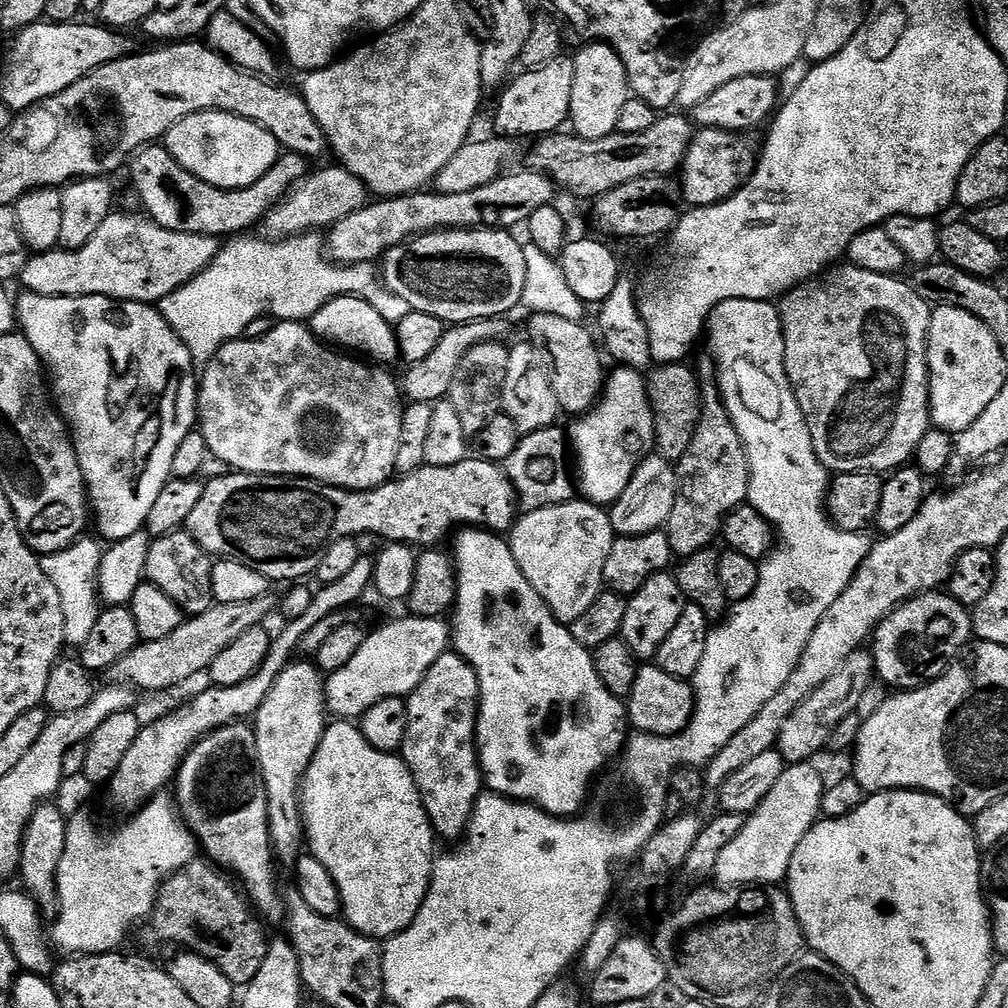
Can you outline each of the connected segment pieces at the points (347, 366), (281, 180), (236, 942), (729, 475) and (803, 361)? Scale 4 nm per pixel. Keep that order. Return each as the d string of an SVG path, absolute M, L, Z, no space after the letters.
M280 322L262 338L231 340L229 344L222 346L222 350L218 350L218 354L214 354L212 361L203 369L202 379L198 384L198 431L206 438L209 453L215 459L217 456L222 463L229 464L229 469L252 472L256 476L301 476L303 480L317 480L319 484L332 484L335 488L347 488L350 492L365 492L388 483L396 472L398 434L402 434L405 405L400 404L401 385L397 377L395 380L388 371L387 367L373 366L355 355L333 350L307 323Z
M149 146L140 149L132 157L130 169L132 168L132 184L136 187L136 192L140 195L141 202L144 203L145 209L143 208L143 211L158 226L162 226L166 230L185 232L186 234L236 238L241 234L251 233L253 231L252 227L255 224L257 227L267 216L270 209L280 203L298 181L309 175L310 167L308 168L308 164L309 161L305 157L296 152L288 152L281 155L280 159L274 162L274 166L270 166L270 170L266 170L266 174L262 174L262 178L258 178L258 182L254 182L245 188L219 188L194 174L190 174L190 170L186 170L171 156L167 147Z
M193 858L160 885L156 906L143 925L142 931L152 944L177 944L177 949L205 956L222 970L222 974L226 974L226 978L230 978L232 984L247 986L258 974L262 962L266 962L270 936L264 933L264 927L265 921L250 907L245 893L217 865L204 858Z
M708 382L703 385L700 402L700 417L698 426L694 430L694 438L686 450L686 454L675 465L676 469L676 501L674 510L670 510L670 518L666 525L668 541L672 547L672 555L676 558L685 558L698 554L698 550L709 547L712 539L721 535L724 519L734 509L740 507L748 498L750 490L750 462L748 452L744 449L742 438L726 410L723 400L720 399L720 390L715 383Z
M845 263L844 268L841 266L833 266L820 273L813 280L807 280L805 284L800 284L797 288L792 289L787 296L779 301L780 310L780 330L782 333L782 363L786 365L786 374L788 380L792 384L792 392L796 396L798 406L802 410L802 414L808 423L810 430L810 438L814 442L814 450L818 454L818 458L822 462L822 466L827 468L829 473L839 474L842 472L870 472L873 474L888 474L898 468L903 468L915 457L918 450L918 442L922 442L922 438L928 433L928 429L932 424L932 411L930 410L930 402L928 401L928 331L930 330L930 318L932 317L932 308L928 301L918 298L918 294L914 294L911 283L905 282L903 279L895 276L883 276L882 274L870 274L870 270L862 270L854 267L853 264Z

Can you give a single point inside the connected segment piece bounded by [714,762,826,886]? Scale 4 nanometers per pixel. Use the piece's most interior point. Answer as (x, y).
(761, 855)

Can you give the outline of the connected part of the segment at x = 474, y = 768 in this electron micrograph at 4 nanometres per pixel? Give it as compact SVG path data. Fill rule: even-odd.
M446 651L440 655L438 662L434 662L434 666L430 666L424 681L406 699L406 742L399 755L418 786L433 833L441 841L459 841L468 830L476 799L486 788L484 772L480 769L480 754L476 750L476 714L480 707L480 683L476 671L456 651Z

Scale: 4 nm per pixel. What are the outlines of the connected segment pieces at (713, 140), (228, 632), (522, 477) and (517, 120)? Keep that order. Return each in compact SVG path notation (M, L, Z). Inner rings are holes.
M700 128L696 135L693 135L692 145L684 159L684 167L682 169L682 191L685 201L692 208L712 208L715 204L720 204L723 200L728 200L733 196L742 185L748 183L753 171L756 167L758 159L757 153L748 149L748 144L743 135L727 132L726 130L718 130L717 128Z
M271 595L258 598L254 602L230 602L229 604L213 603L210 610L185 619L184 623L174 630L174 634L166 634L166 638L146 640L137 644L122 662L110 669L110 676L115 683L127 684L141 693L164 692L167 688L176 688L196 675L207 673L208 667L230 646L230 642L246 634L246 630L261 627L264 619L274 612L274 600Z
M560 426L521 435L518 450L510 454L506 471L516 491L519 507L525 513L555 504L566 504L574 496L574 472L570 467L570 440Z
M561 58L541 68L530 68L521 73L499 93L496 128L500 132L497 133L504 138L539 138L559 133L563 129L560 127L569 123L570 98L574 94L574 59Z

